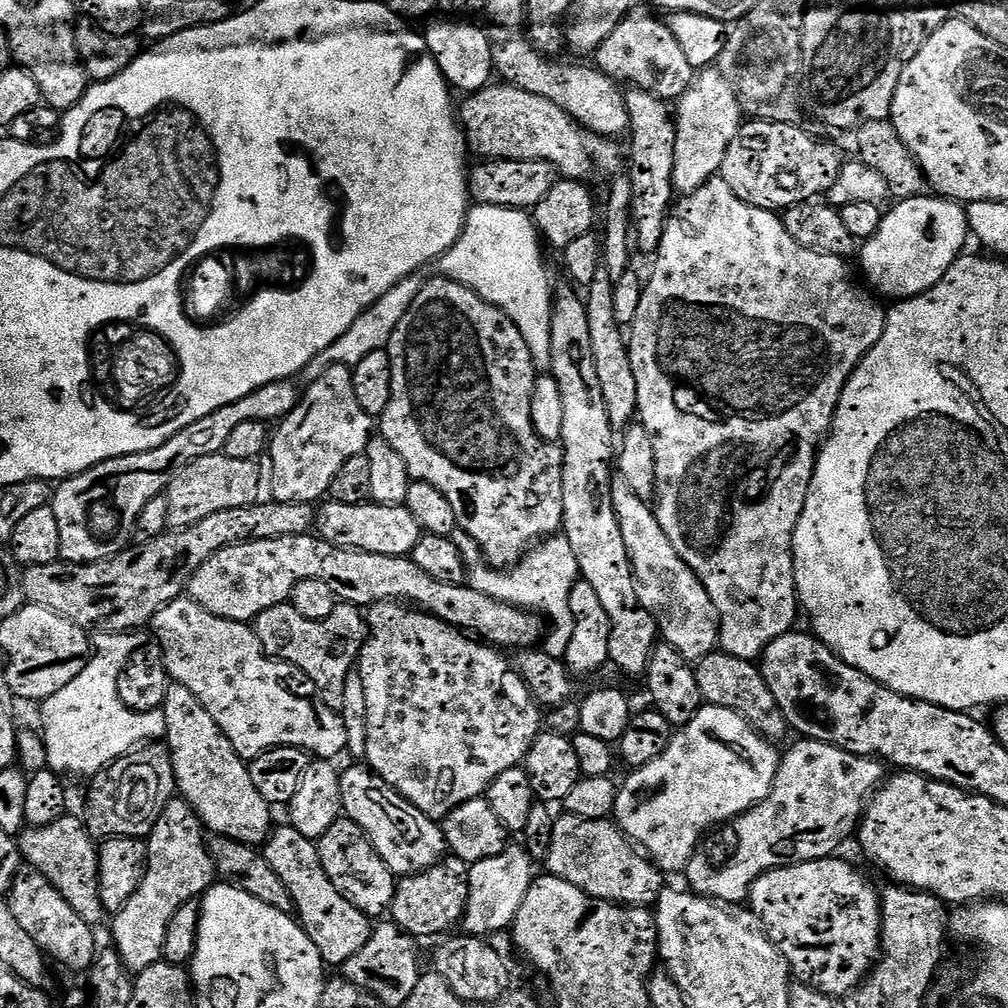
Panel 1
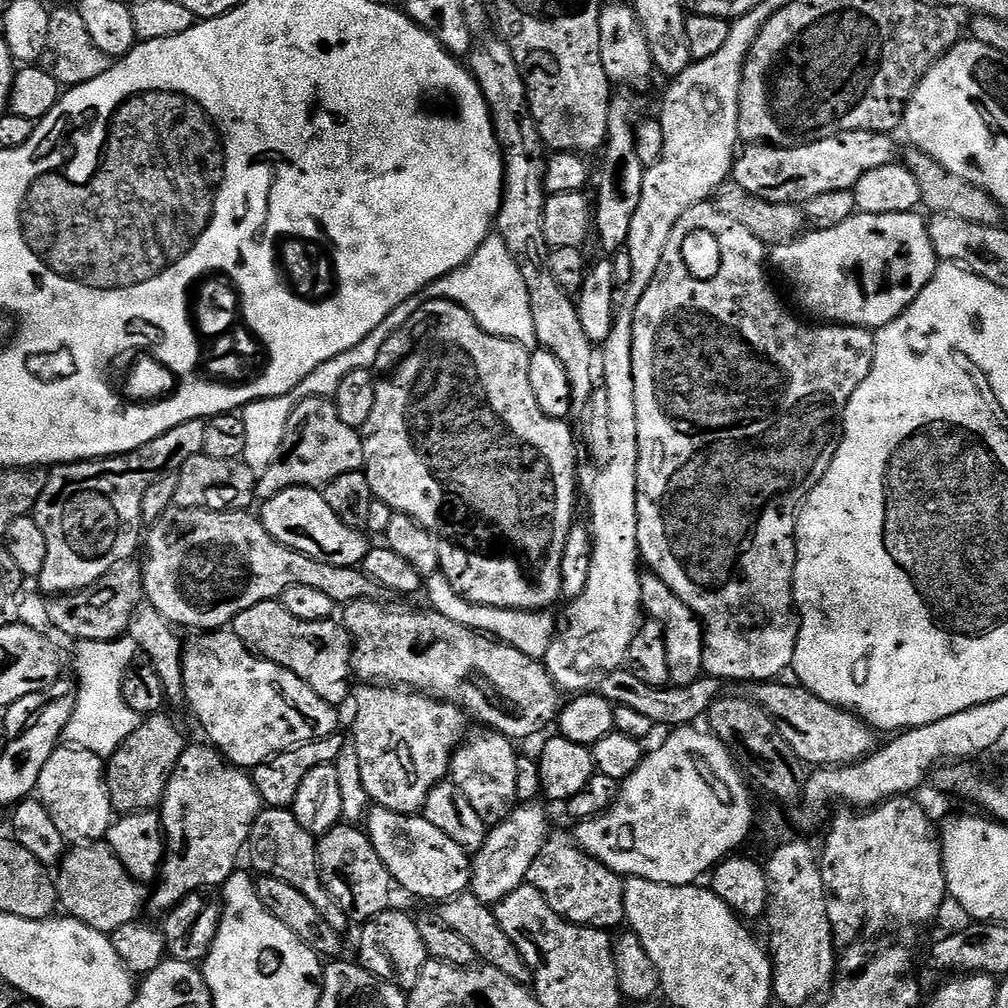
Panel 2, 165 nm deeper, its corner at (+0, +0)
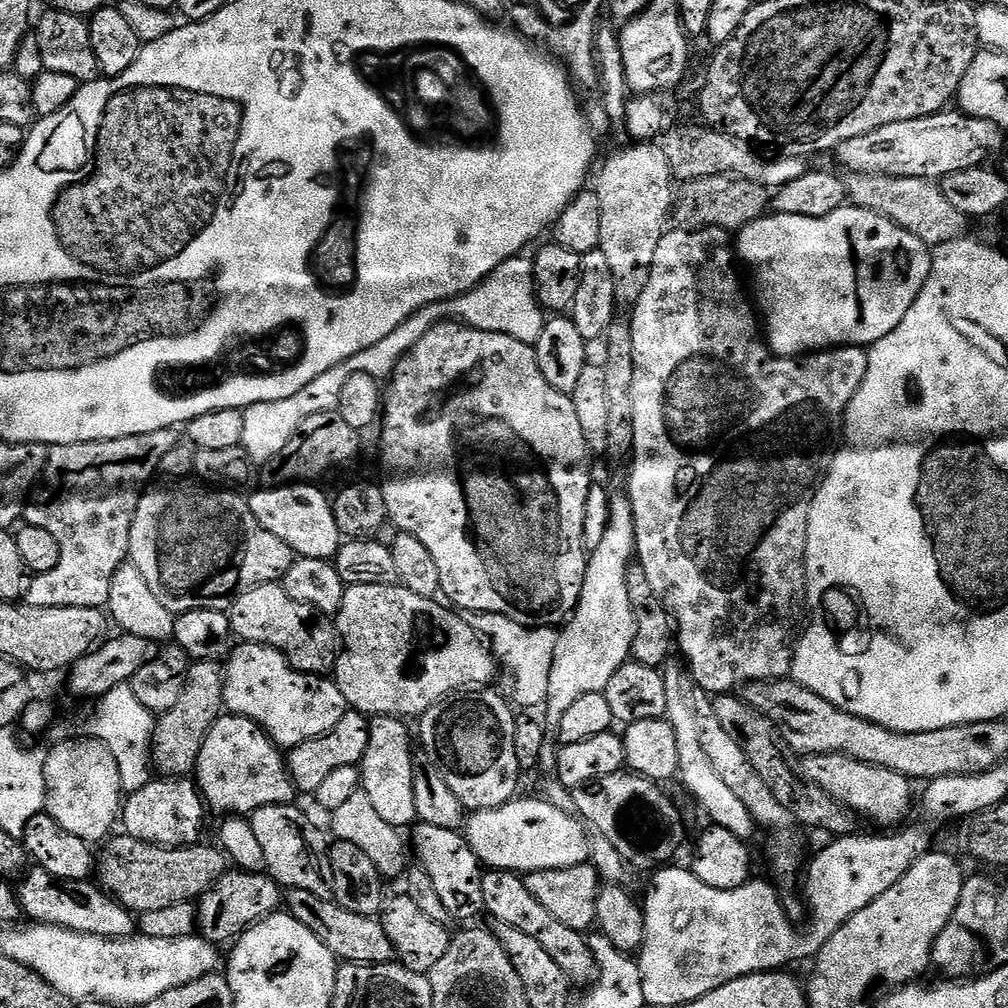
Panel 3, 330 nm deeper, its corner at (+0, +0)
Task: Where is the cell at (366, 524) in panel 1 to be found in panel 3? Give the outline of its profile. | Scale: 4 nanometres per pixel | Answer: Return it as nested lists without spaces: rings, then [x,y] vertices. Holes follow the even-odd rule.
[[[312,482],[287,484],[285,488],[261,487],[253,491],[247,501],[250,514],[254,514],[260,525],[270,530],[270,534],[282,538],[282,542],[286,542],[297,557],[332,560],[340,550],[342,537],[338,522],[334,522],[332,500],[324,497],[316,488],[319,487]]]

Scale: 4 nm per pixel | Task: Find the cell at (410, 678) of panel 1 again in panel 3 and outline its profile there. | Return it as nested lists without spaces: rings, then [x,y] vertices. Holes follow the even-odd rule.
[[[378,716],[370,723],[370,746],[359,765],[362,791],[374,802],[377,813],[382,819],[390,822],[390,826],[408,830],[417,823],[416,806],[414,804],[414,778],[412,762],[414,740],[408,737],[408,728],[403,719],[395,716]]]

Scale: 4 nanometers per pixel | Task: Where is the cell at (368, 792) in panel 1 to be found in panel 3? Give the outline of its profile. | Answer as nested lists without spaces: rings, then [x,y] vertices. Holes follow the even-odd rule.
[[[417,823],[410,836],[410,844],[416,847],[419,867],[430,876],[442,903],[449,910],[453,921],[472,922],[476,915],[484,912],[482,902],[482,865],[468,845],[467,835],[457,830],[442,830],[442,826]]]

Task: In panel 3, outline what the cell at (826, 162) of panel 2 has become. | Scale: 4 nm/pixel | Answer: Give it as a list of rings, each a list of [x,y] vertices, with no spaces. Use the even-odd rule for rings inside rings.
[[[945,110],[910,122],[890,122],[890,126],[870,130],[870,134],[860,134],[835,148],[834,157],[848,174],[926,178],[943,182],[950,174],[958,174],[958,170],[987,165],[995,152],[1003,150],[1004,136],[1005,129],[999,124],[965,116],[959,110]]]

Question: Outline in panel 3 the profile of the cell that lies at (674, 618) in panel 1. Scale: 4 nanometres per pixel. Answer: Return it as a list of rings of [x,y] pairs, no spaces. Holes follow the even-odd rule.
[[[669,663],[663,669],[662,675],[666,686],[666,706],[668,707],[666,719],[674,730],[674,738],[678,738],[678,766],[680,767],[678,780],[684,783],[689,794],[704,807],[705,814],[712,819],[709,821],[715,827],[730,830],[730,834],[734,834],[739,840],[751,841],[752,831],[757,831],[758,825],[752,820],[750,810],[746,810],[746,806],[742,806],[742,798],[736,797],[733,791],[722,782],[722,778],[718,778],[718,773],[714,771],[714,765],[709,762],[706,753],[702,751],[692,698],[689,689],[684,689],[686,676],[681,665],[677,664]],[[679,667],[682,673],[680,673]]]

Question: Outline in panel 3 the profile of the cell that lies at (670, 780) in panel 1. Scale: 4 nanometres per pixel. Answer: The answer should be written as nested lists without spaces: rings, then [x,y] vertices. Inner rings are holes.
[[[517,798],[501,808],[472,812],[466,820],[468,845],[481,865],[488,870],[517,874],[562,870],[589,863],[590,836],[584,831],[585,825],[571,811],[555,808],[544,798]]]

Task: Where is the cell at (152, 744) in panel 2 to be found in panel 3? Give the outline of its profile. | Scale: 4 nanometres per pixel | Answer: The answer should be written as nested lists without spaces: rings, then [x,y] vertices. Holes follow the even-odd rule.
[[[197,661],[184,674],[178,703],[159,713],[153,730],[151,763],[164,778],[188,778],[195,773],[202,742],[210,734],[210,726],[225,711],[223,669],[215,661]]]

